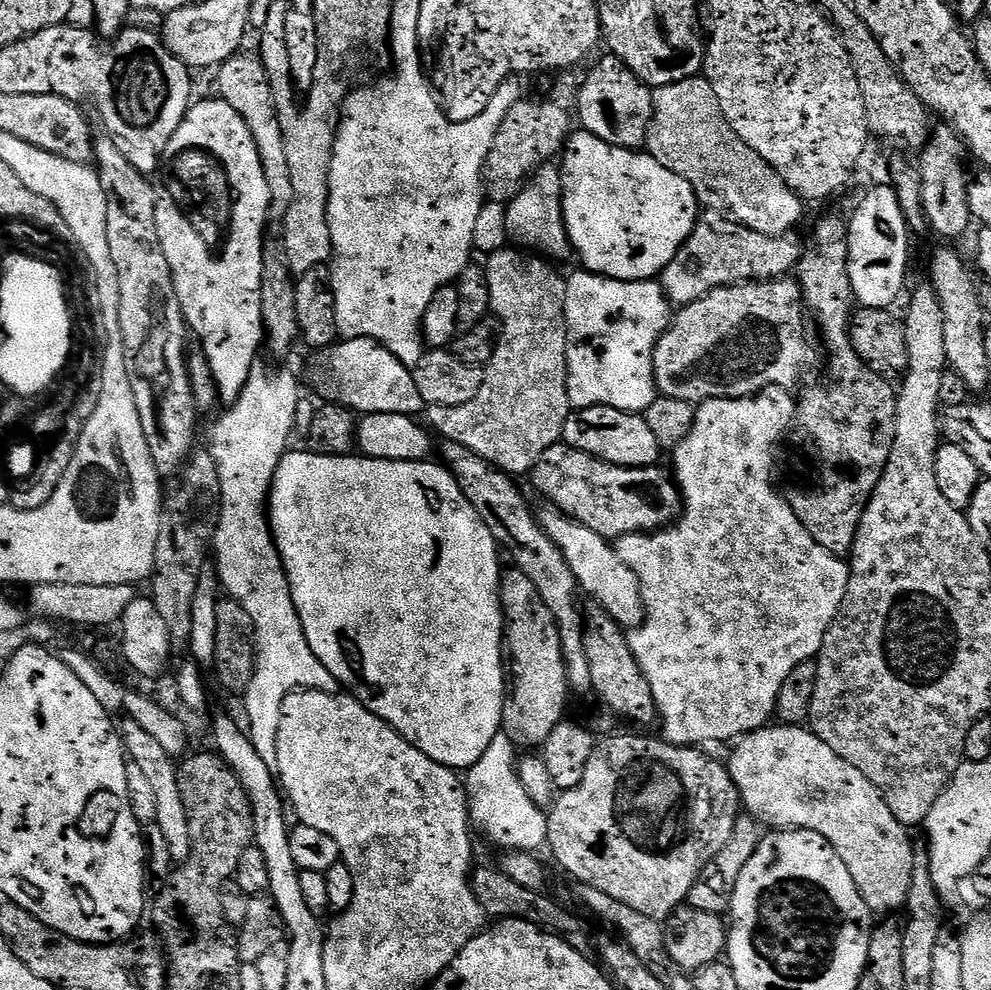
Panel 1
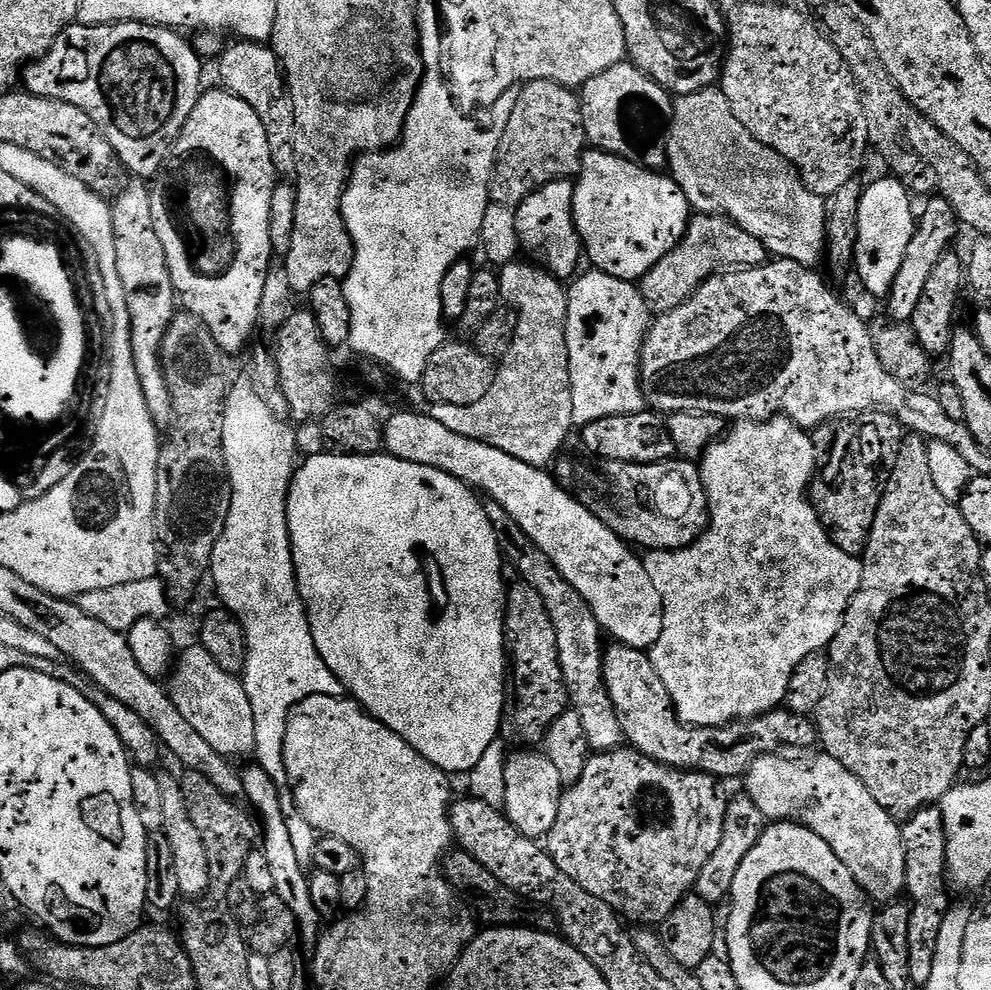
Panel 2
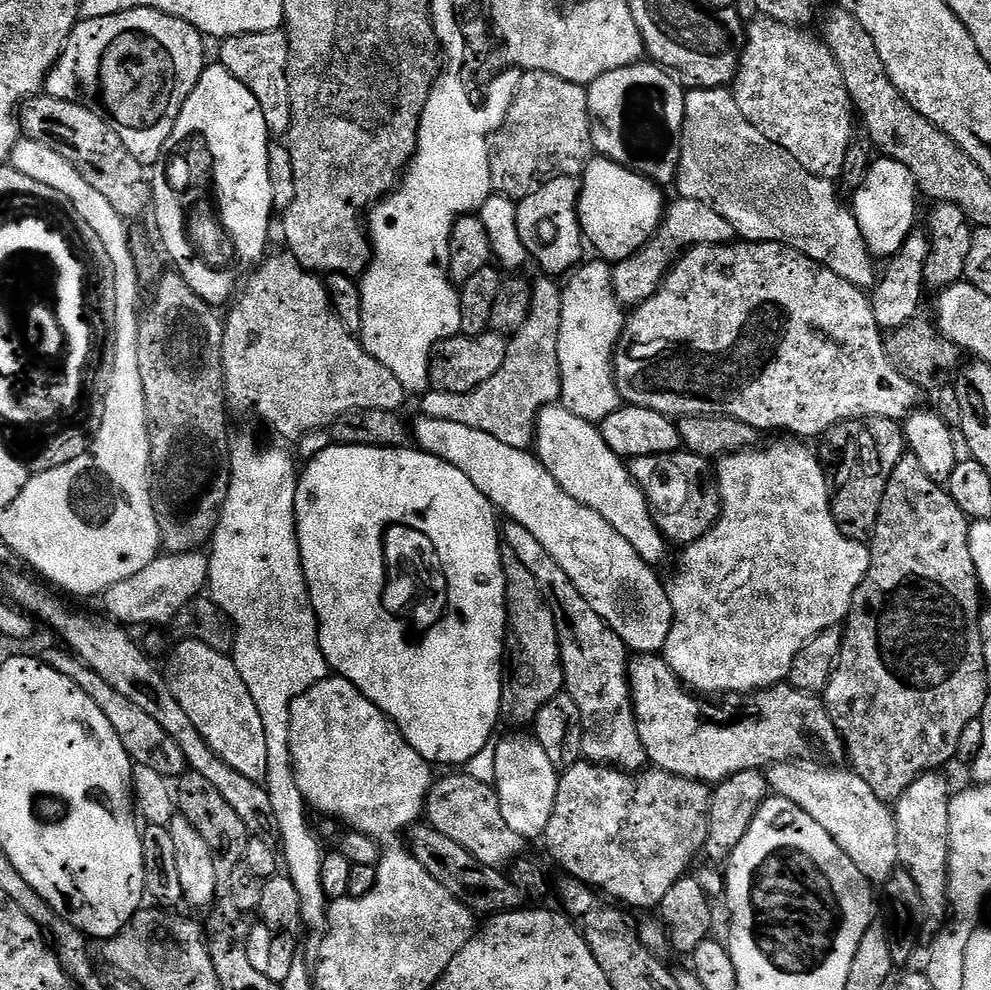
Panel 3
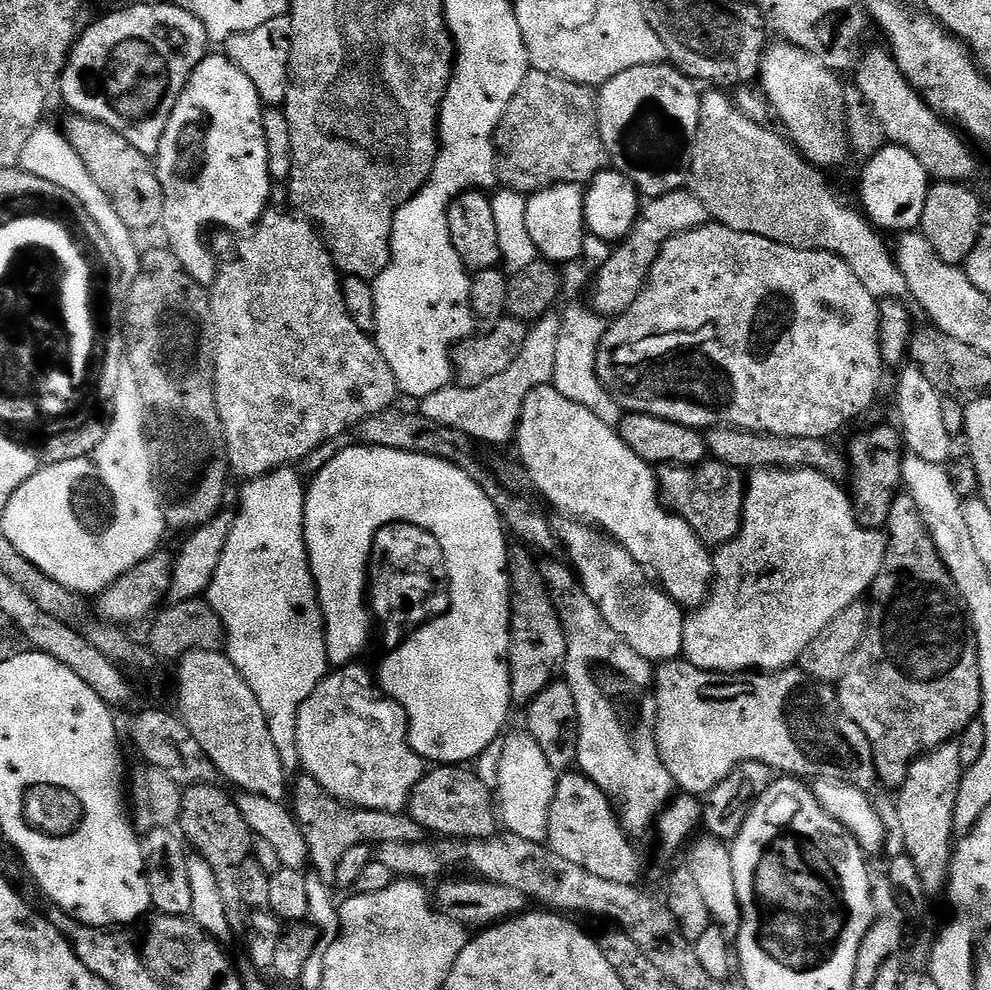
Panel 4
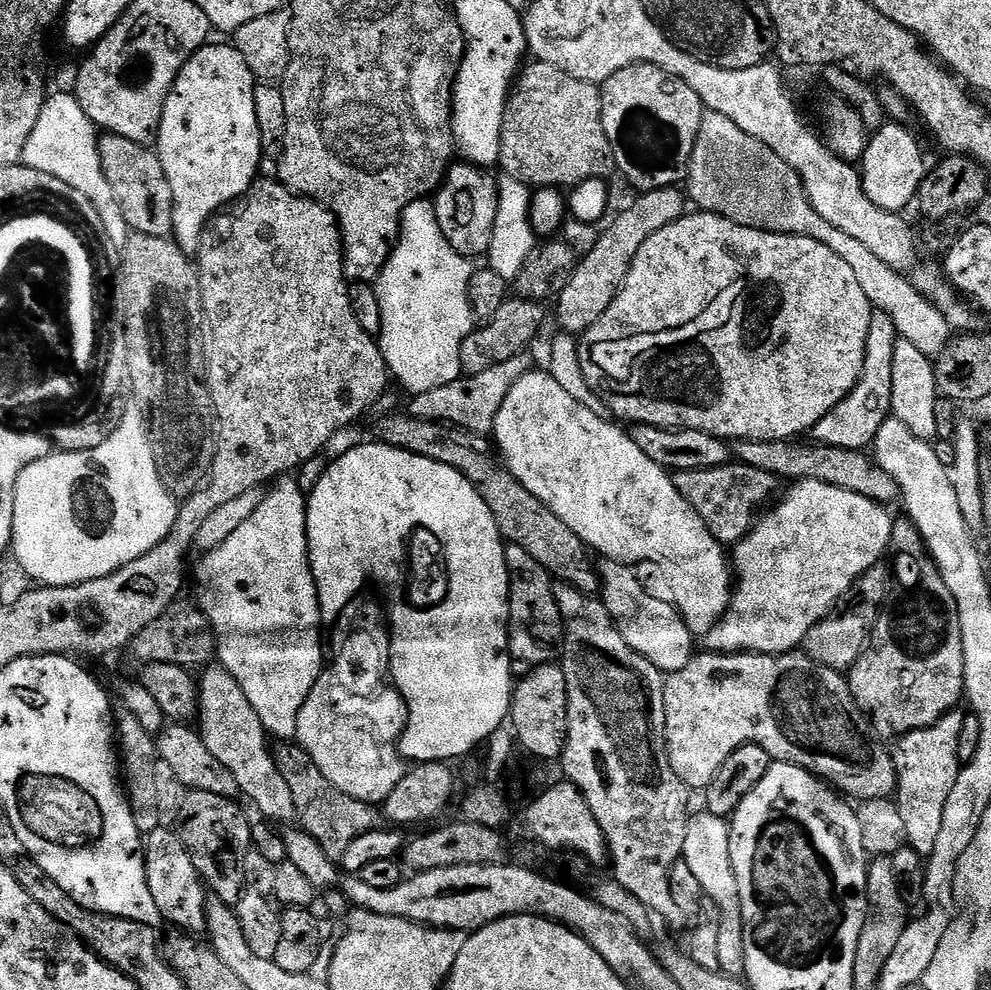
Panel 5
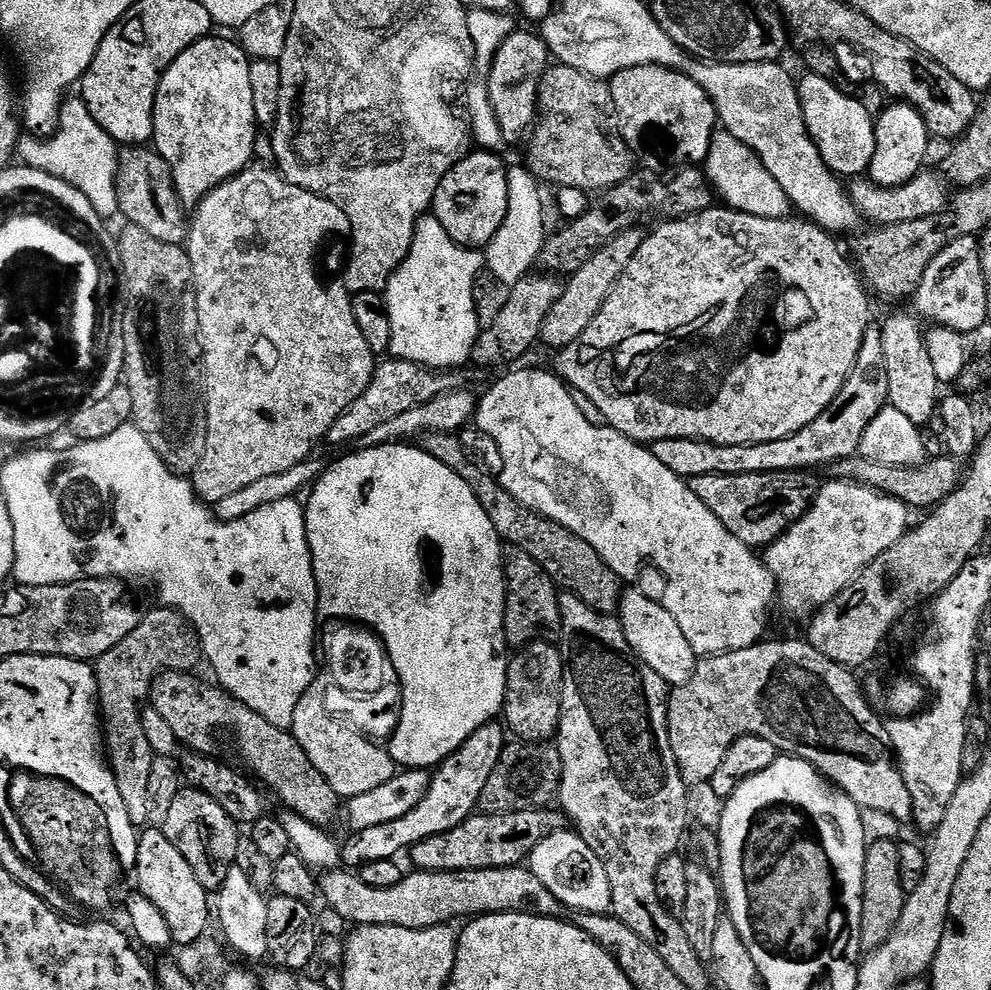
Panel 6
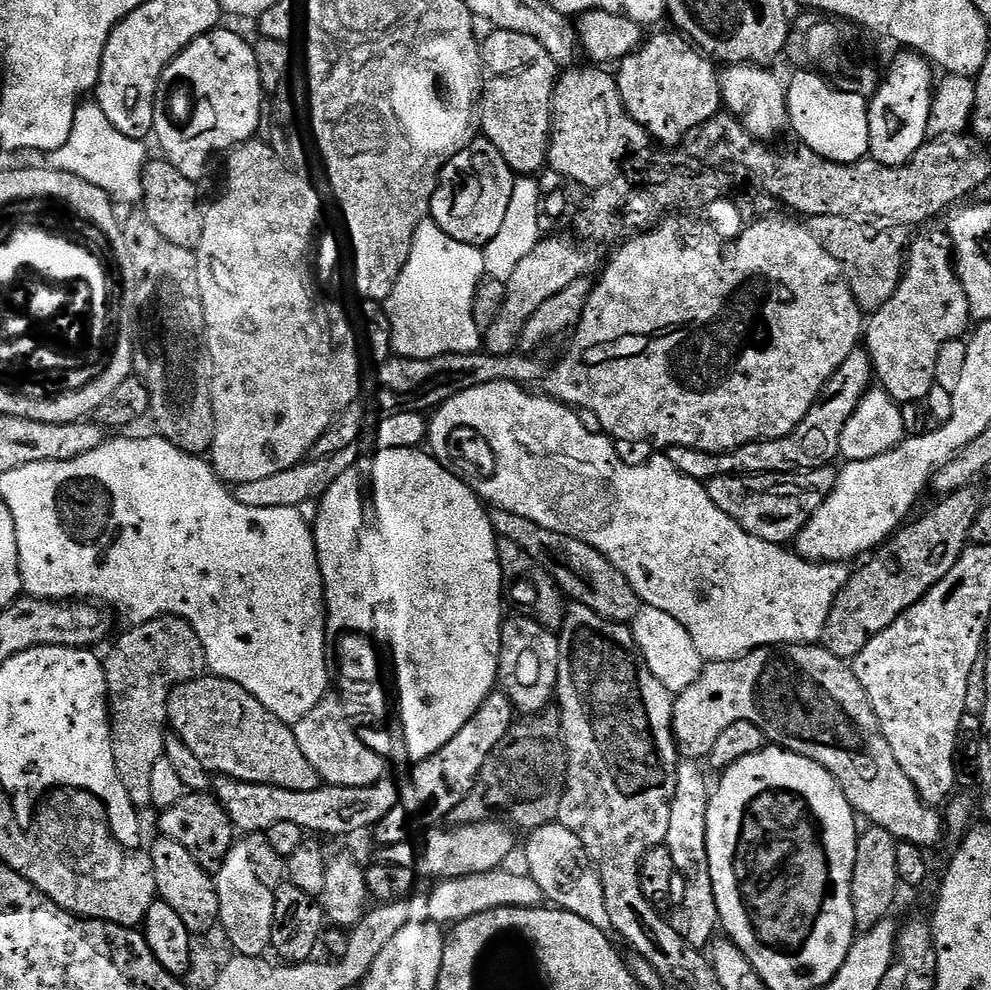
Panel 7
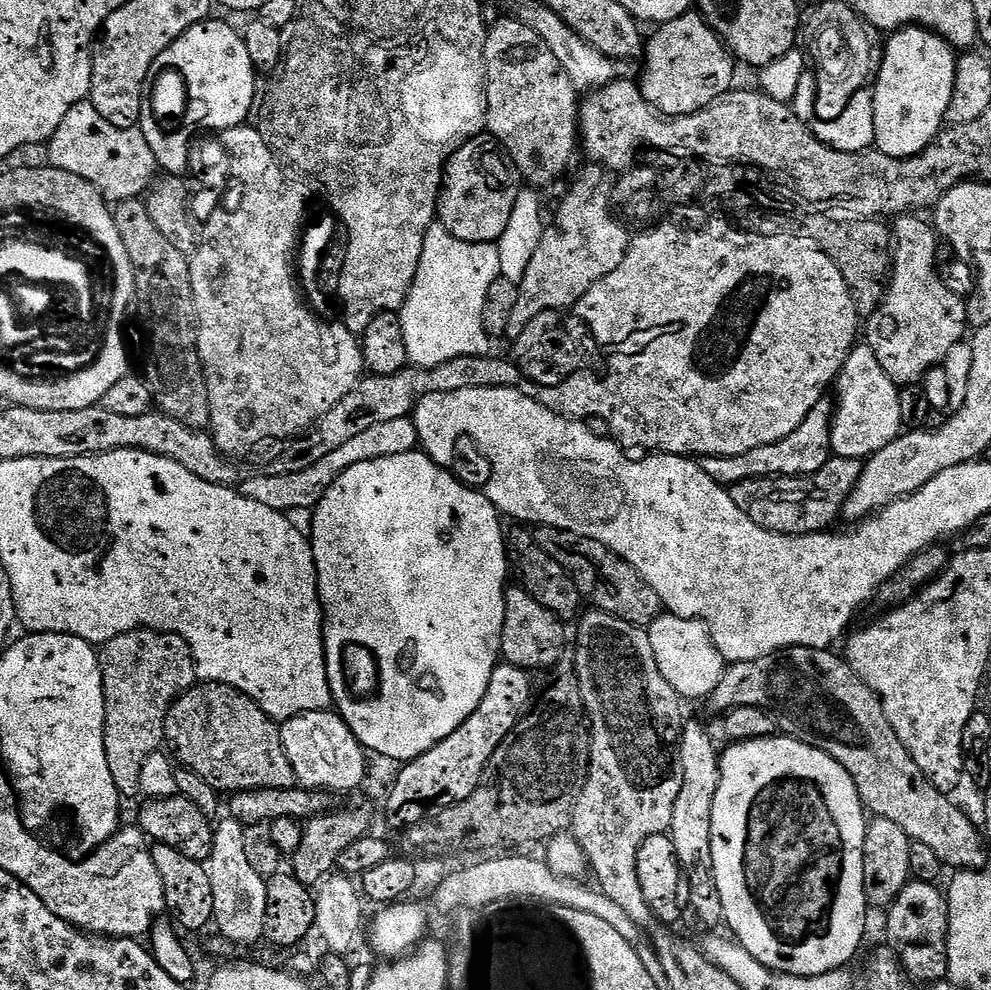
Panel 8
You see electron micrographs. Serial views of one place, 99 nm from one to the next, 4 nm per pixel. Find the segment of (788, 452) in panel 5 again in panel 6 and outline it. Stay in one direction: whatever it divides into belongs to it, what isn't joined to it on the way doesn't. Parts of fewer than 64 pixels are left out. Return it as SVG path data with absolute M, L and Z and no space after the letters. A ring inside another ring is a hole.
M946 454L942 458L928 458L924 463L914 468L903 468L895 464L886 466L886 462L874 462L862 455L848 456L837 460L831 465L830 472L837 480L851 480L857 484L865 484L875 492L884 492L888 496L898 498L909 509L924 508L931 510L946 499L960 485L962 479L962 464L957 457Z

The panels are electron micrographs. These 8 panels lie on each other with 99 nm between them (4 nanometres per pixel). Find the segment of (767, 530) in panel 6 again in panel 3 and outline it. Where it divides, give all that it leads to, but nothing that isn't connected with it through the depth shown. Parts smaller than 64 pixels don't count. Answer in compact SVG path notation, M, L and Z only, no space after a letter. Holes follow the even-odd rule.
M681 450L638 458L631 461L630 471L646 498L658 530L673 545L687 546L698 542L720 519L720 483L716 480L713 461Z

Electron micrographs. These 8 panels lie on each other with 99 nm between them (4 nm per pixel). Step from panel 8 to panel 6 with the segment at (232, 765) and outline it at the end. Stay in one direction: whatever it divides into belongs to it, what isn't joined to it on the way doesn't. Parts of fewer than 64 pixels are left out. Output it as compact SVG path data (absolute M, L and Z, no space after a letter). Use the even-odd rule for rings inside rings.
M164 672L157 676L151 686L151 707L162 714L164 721L174 730L179 743L193 753L215 753L216 735L220 728L229 730L236 736L236 748L241 758L248 763L247 771L253 777L256 775L255 779L265 789L272 788L287 811L296 812L306 821L321 826L328 826L335 816L337 819L342 812L341 797L336 795L326 778L322 778L319 770L312 765L291 731L267 722L257 711L238 702L215 683L212 684L203 684L196 674Z

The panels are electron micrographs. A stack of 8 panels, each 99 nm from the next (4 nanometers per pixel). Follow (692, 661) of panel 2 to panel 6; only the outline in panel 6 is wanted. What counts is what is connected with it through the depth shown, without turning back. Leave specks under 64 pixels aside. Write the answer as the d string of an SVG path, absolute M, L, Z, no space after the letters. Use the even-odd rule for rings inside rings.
M832 478L829 481L829 484L821 487L816 500L808 507L808 513L791 524L773 544L767 545L762 556L776 580L779 607L784 607L788 612L812 614L829 604L843 588L854 582L863 568L870 566L870 562L882 554L882 550L890 550L890 546L894 546L894 542L898 542L898 538L902 538L910 527L910 509L898 498L875 492L865 484L851 480Z

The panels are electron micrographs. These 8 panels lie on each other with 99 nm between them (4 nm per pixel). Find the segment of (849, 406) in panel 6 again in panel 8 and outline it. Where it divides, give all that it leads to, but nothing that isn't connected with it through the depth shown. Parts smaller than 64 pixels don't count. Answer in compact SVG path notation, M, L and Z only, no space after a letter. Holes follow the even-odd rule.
M828 398L821 400L814 406L814 410L794 430L794 434L786 434L778 442L770 442L770 446L758 446L758 450L746 450L746 454L737 456L702 456L698 463L714 482L731 486L743 480L757 480L767 476L812 476L826 462L831 460L832 451L832 418L834 415L833 401Z

